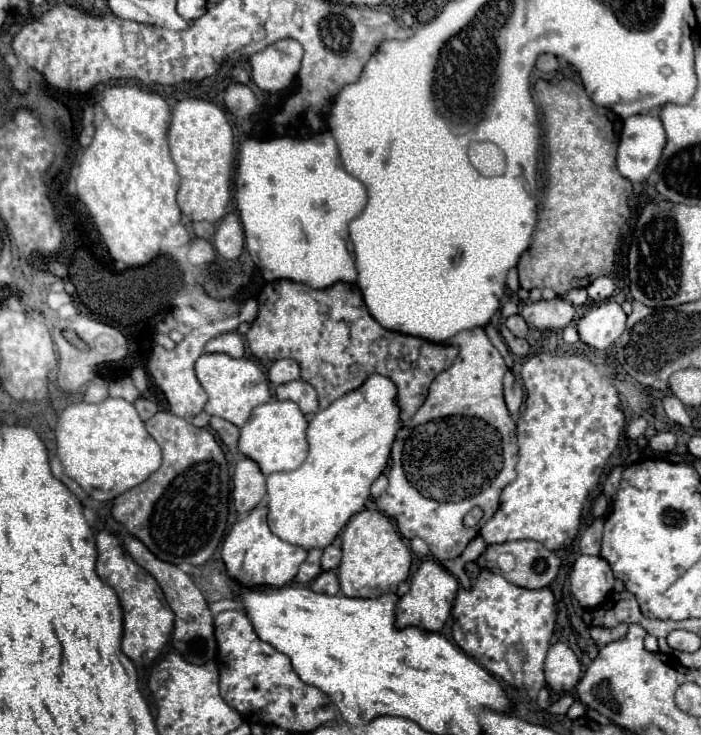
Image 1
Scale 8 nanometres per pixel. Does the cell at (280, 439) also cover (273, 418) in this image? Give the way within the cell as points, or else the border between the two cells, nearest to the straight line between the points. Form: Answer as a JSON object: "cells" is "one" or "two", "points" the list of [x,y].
{"cells":"one","points":[[276,429]]}

